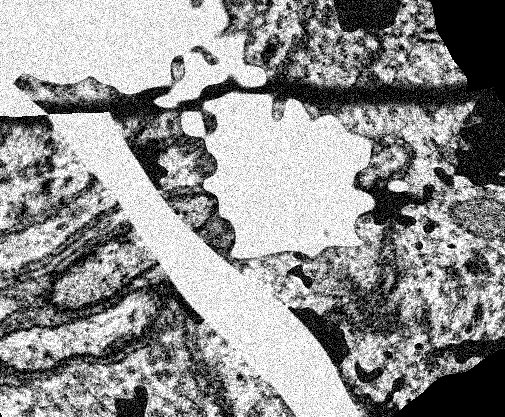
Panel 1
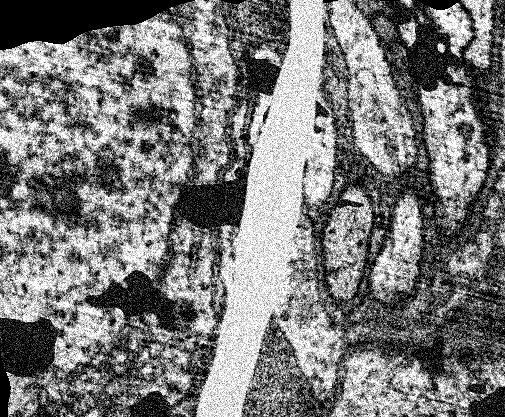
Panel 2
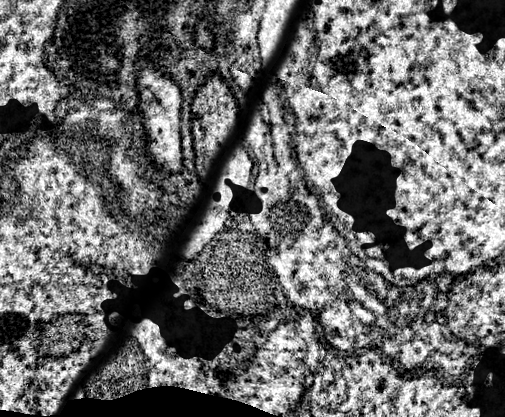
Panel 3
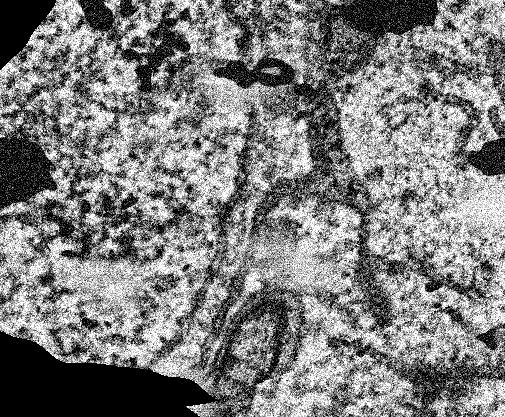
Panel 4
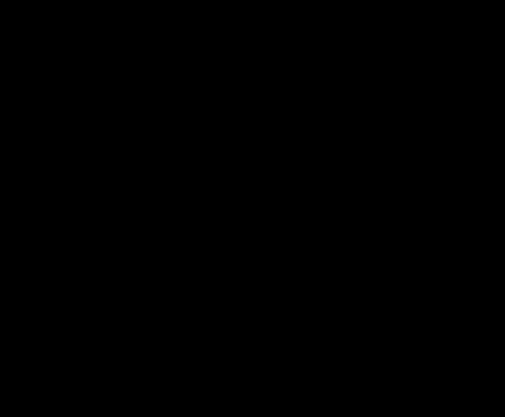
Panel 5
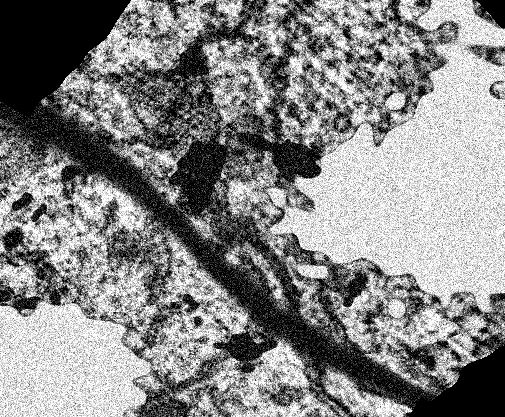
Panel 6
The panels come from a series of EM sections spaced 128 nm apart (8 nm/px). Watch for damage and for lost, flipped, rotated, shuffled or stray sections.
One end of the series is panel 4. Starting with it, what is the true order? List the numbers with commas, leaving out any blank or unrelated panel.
4, 6, 1, 3, 2

